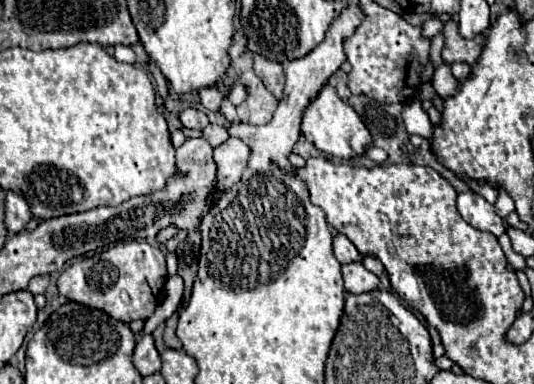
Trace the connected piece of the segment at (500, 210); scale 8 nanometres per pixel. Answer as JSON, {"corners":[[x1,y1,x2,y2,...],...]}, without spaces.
{"corners":[[503,188,498,189,498,195,494,204,495,210,501,219,505,219,515,209,515,203]]}

